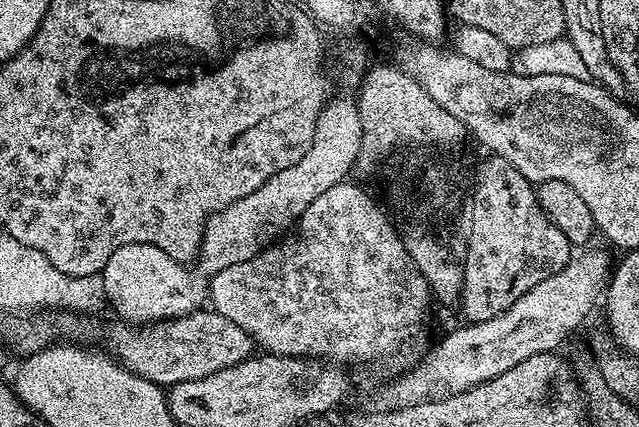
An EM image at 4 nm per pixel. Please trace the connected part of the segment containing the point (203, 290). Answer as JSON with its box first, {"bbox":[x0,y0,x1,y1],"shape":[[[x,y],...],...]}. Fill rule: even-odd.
{"bbox":[101,243,210,325],"shape":[[[150,243],[121,245],[111,253],[101,274],[108,306],[133,325],[148,325],[162,319],[177,319],[204,310],[210,302],[210,274],[181,264],[169,253]]]}

